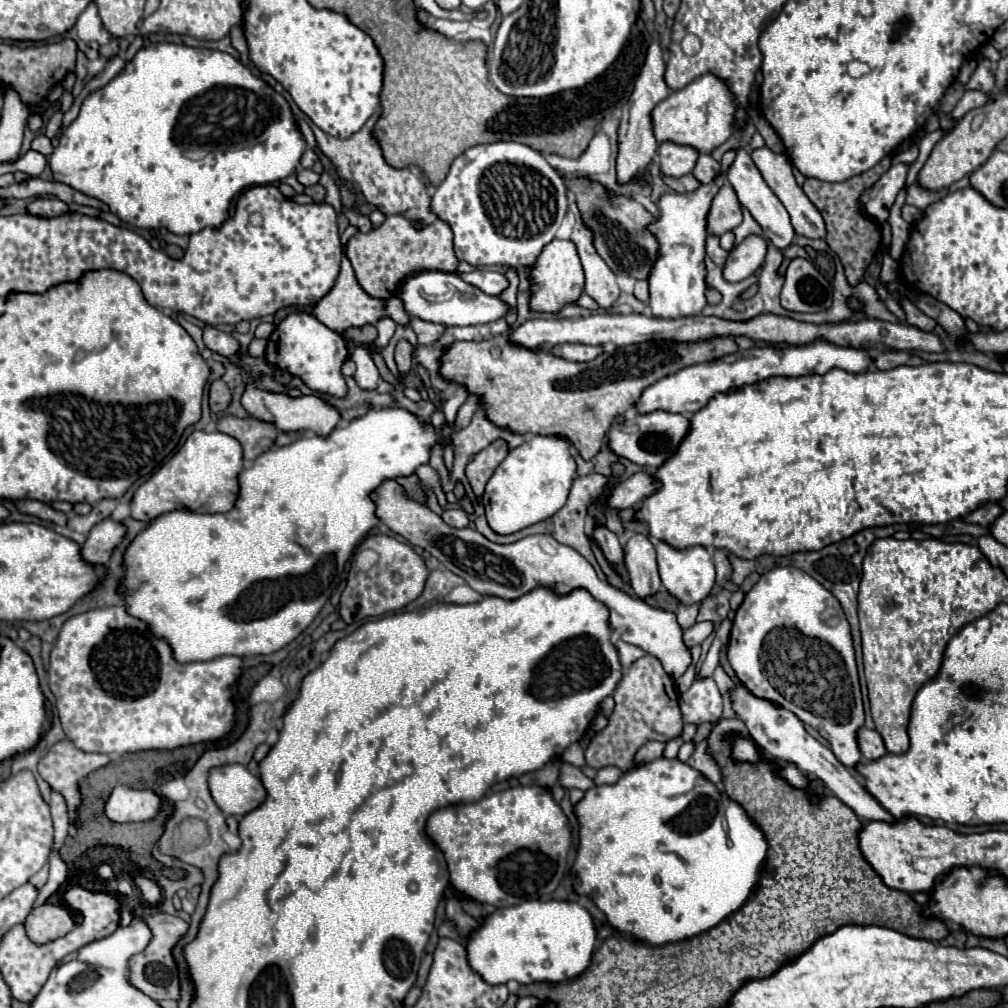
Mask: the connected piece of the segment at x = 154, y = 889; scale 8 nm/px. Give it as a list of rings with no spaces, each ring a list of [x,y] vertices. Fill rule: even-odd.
[[[139,875],[139,877],[135,877],[135,885],[141,891],[141,897],[147,905],[157,907],[161,903],[161,887],[153,879]]]

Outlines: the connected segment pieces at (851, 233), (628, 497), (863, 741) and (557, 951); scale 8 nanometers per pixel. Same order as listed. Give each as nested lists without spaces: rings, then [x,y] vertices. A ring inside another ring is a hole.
[[[885,157],[873,169],[869,169],[869,171],[861,173],[861,175],[855,175],[855,177],[843,181],[843,183],[825,183],[825,181],[819,181],[819,179],[807,179],[803,183],[805,195],[821,211],[821,215],[823,215],[823,219],[827,223],[827,239],[825,241],[841,257],[841,263],[845,267],[845,273],[847,273],[847,279],[849,279],[851,285],[855,285],[863,277],[863,273],[869,267],[875,251],[881,245],[881,225],[859,209],[859,197],[889,167],[891,167],[891,161],[889,161],[889,157]]]
[[[639,471],[633,477],[629,477],[627,481],[619,483],[613,493],[607,499],[607,505],[611,509],[627,509],[627,507],[635,507],[637,503],[641,503],[643,499],[647,499],[649,495],[653,495],[659,489],[659,481],[653,473],[647,471]]]
[[[865,727],[859,729],[859,749],[861,749],[863,759],[867,763],[869,761],[875,761],[875,759],[881,759],[887,753],[881,735],[877,731],[869,731]]]
[[[523,901],[515,907],[501,907],[489,915],[479,933],[467,943],[469,965],[491,985],[507,981],[537,983],[565,981],[587,969],[597,941],[591,913],[575,901]]]

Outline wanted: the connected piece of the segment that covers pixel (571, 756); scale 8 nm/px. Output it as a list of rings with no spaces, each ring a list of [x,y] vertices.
[[[573,743],[565,753],[563,759],[575,767],[583,767],[585,765],[585,757],[583,757],[583,747],[579,743]]]

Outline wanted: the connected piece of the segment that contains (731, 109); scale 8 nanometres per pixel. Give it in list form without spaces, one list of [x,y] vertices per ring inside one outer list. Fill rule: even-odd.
[[[707,73],[695,79],[691,85],[679,91],[671,91],[671,95],[655,107],[655,139],[675,141],[679,145],[695,145],[699,153],[711,153],[715,147],[725,143],[735,129],[735,113],[737,105],[733,103],[735,95],[729,85],[713,73]]]

